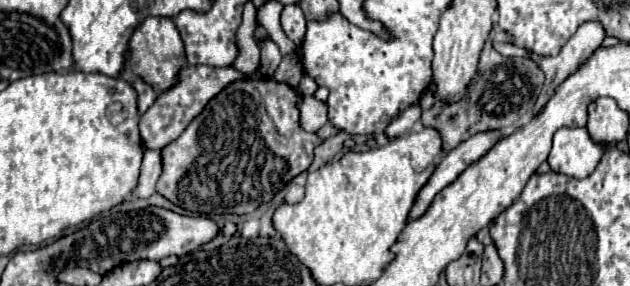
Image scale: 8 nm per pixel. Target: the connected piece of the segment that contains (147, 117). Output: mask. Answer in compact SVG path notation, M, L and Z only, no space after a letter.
M186 66L180 72L180 80L176 86L172 86L170 90L162 92L156 102L148 108L148 112L144 112L140 116L140 144L144 150L160 150L166 144L170 144L172 140L176 140L184 128L204 110L204 106L216 96L220 94L228 84L236 82L236 80L262 80L262 72L254 70L250 74L242 74L236 68L212 68L212 66Z

